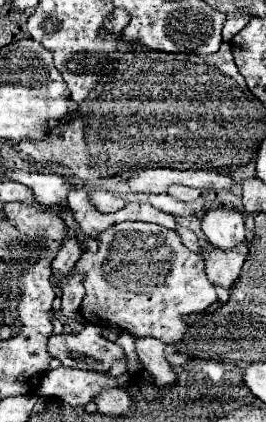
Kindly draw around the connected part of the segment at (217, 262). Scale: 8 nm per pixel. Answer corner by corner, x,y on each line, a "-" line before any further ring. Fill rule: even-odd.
248,242
238,244
238,248
230,252
222,252
220,248
214,248
212,244
206,244
202,250
204,250
204,264
206,264
208,280
212,284
220,284
226,290
230,290
248,256

